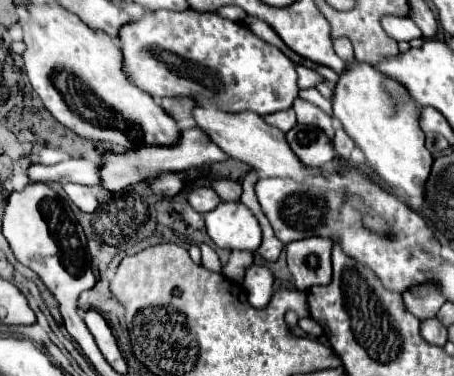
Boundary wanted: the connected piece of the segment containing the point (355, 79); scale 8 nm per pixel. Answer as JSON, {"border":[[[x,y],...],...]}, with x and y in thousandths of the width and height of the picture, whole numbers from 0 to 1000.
{"border":[[[782,165],[747,202],[733,250],[733,309],[756,330],[760,351],[804,410],[817,452],[826,452],[852,495],[896,521],[932,527],[954,415],[936,394],[936,362],[919,330],[919,277],[883,223],[848,207],[817,170]]]}

